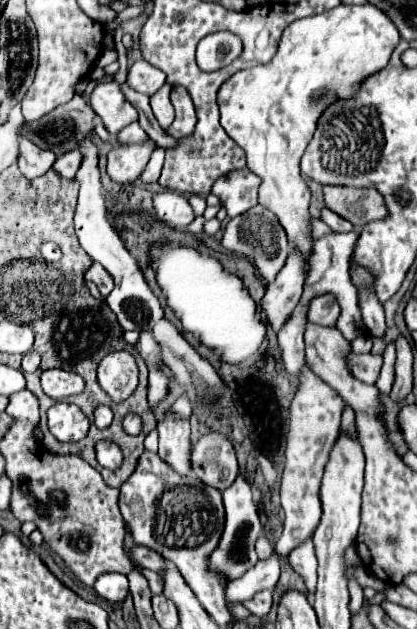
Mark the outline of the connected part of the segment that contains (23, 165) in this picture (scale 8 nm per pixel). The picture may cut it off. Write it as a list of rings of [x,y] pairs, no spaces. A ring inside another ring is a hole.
[[[21,137],[21,155],[19,155],[19,169],[21,173],[27,177],[27,179],[35,179],[35,177],[41,177],[45,175],[53,163],[55,163],[55,153],[51,151],[45,151],[41,147],[37,147],[31,139],[27,137]]]

